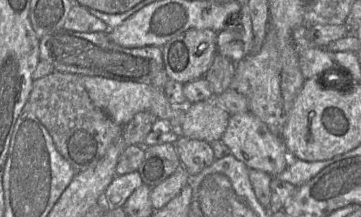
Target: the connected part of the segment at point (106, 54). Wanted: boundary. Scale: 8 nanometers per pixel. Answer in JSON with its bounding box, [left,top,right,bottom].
[39,29,163,83]

